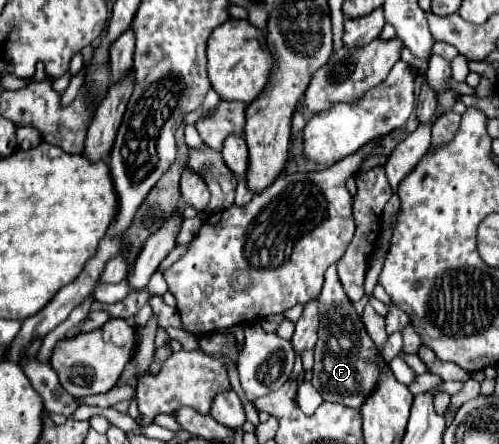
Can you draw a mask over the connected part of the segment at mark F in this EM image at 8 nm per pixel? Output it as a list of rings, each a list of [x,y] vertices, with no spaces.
[[[335,264],[325,272],[325,284],[319,294],[319,338],[313,348],[315,366],[313,366],[313,386],[327,402],[337,402],[349,408],[359,410],[363,402],[373,394],[381,376],[381,350],[369,338],[361,316],[347,298]]]

